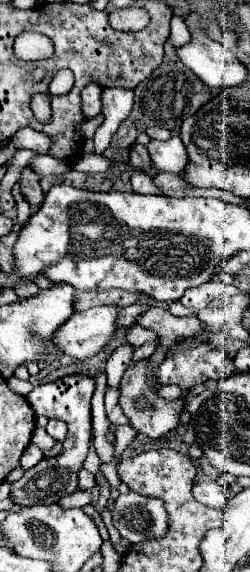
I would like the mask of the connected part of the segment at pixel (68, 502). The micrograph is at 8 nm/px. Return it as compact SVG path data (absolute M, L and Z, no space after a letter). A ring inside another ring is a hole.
M77 490L73 494L67 494L59 500L59 504L63 508L83 508L87 504L91 504L91 492L89 490Z

